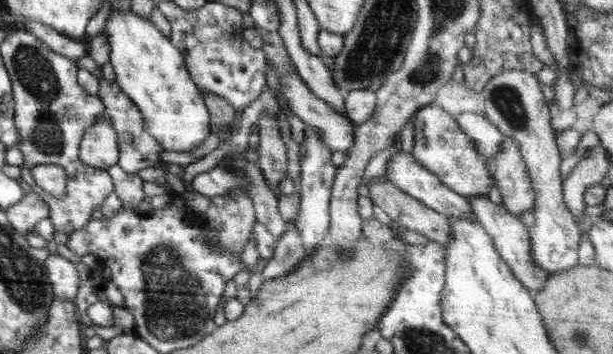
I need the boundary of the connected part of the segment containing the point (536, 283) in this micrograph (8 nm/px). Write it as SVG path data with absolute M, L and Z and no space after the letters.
M472 195L468 197L468 204L478 218L479 223L493 238L496 251L500 253L504 262L511 268L512 274L528 289L532 295L544 288L544 281L550 277L540 266L532 262L532 251L529 238L529 228L516 215L508 212L504 205L492 203L486 195Z

